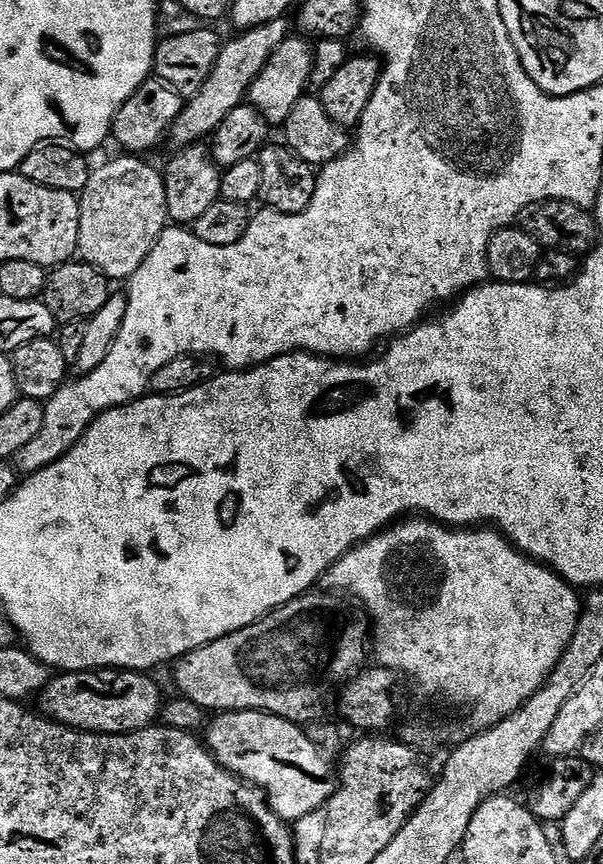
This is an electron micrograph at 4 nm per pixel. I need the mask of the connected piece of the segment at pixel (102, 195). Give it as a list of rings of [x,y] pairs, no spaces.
[[[120,154],[117,160],[108,160],[101,168],[93,167],[90,182],[86,182],[78,196],[79,259],[94,266],[112,282],[124,282],[132,277],[170,224],[161,169],[144,160],[147,159],[136,154]]]

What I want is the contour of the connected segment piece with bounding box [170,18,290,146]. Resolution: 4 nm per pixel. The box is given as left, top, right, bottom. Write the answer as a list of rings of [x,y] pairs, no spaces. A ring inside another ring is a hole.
[[[287,19],[266,22],[257,28],[245,28],[235,33],[233,40],[223,41],[218,62],[214,62],[214,70],[210,70],[210,78],[198,94],[185,103],[170,133],[170,140],[176,146],[187,146],[207,141],[217,126],[230,114],[230,110],[241,107],[245,103],[248,88],[262,74],[262,70],[270,62],[273,54],[280,49],[282,42],[290,35]]]

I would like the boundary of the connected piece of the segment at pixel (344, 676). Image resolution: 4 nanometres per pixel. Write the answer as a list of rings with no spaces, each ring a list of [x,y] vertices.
[[[316,595],[299,596],[250,626],[181,656],[174,664],[175,691],[212,714],[269,712],[301,726],[319,721],[328,695],[369,663],[370,621],[360,610],[352,616],[339,595]]]

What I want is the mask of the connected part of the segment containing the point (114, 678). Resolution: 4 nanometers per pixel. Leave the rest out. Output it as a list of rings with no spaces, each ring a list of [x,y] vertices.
[[[91,668],[85,672],[60,672],[53,675],[46,687],[38,693],[39,711],[47,716],[49,720],[57,720],[67,728],[76,728],[80,732],[104,732],[107,736],[123,736],[126,732],[140,732],[144,728],[151,728],[157,723],[162,712],[162,699],[160,700],[160,688],[151,680],[148,672],[131,672],[125,668]]]

